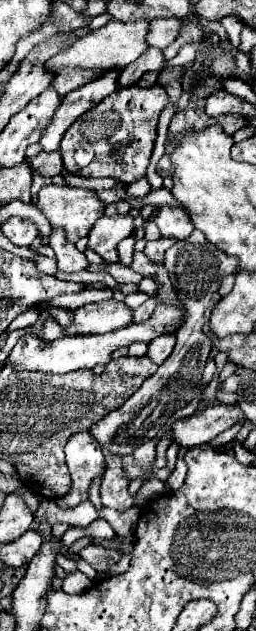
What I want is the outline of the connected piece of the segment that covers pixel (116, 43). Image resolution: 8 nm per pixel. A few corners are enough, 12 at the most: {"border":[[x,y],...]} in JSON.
{"border":[[112,19],[48,63],[58,95],[120,71],[150,23]]}

